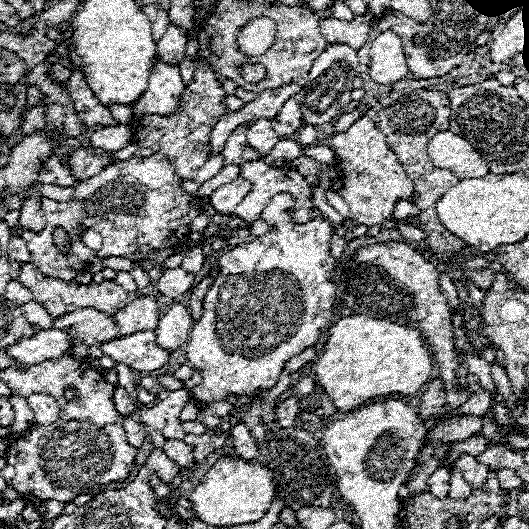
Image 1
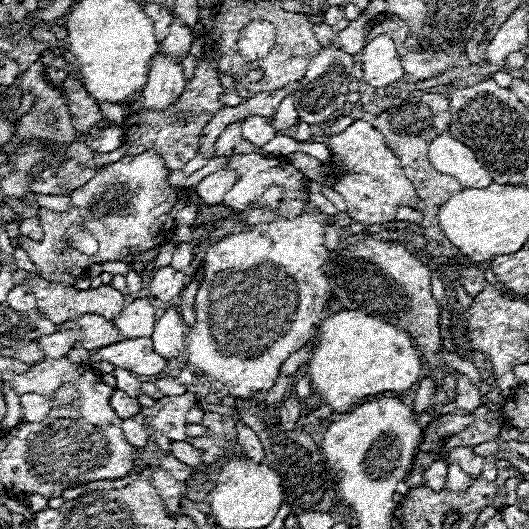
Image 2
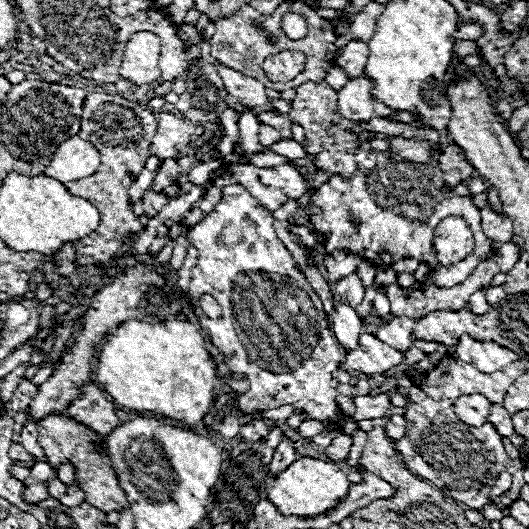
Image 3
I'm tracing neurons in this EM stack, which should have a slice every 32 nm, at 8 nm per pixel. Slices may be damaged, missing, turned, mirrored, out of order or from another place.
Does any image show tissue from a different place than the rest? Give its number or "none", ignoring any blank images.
none

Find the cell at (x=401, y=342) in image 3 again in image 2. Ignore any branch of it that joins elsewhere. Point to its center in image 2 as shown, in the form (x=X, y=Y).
(x=137, y=319)

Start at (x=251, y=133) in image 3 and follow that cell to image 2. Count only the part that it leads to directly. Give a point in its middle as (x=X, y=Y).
(x=286, y=117)

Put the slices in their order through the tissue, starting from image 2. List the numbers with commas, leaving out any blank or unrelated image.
2, 1, 3

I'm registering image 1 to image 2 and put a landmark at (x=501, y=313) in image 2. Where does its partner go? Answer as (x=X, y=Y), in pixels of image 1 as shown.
(x=514, y=307)

